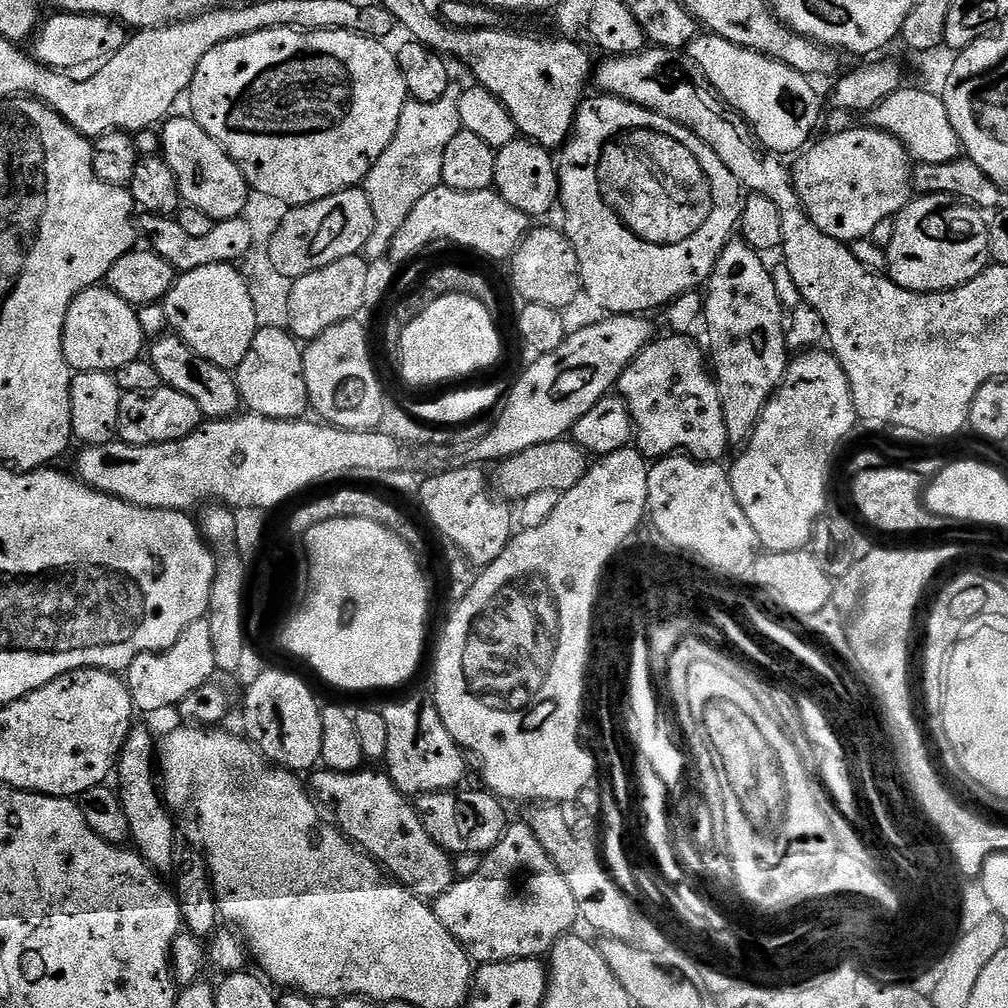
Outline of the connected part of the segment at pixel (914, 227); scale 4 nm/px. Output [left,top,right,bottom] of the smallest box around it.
[887,196,990,292]

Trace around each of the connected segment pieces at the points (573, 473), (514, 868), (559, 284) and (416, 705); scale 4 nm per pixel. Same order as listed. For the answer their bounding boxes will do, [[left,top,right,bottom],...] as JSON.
[[490,438,589,502],[434,823,578,965],[510,227,581,310],[382,696,465,798]]

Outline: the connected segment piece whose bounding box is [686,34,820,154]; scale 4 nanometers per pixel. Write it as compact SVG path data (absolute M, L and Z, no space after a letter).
M711 34L697 35L688 45L686 55L698 65L701 77L731 106L733 112L749 124L752 133L772 152L799 153L817 135L820 96L812 85L815 83L798 70L786 66L781 60Z

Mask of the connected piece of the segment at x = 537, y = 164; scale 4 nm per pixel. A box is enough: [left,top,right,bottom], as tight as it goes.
[494,138,560,218]

